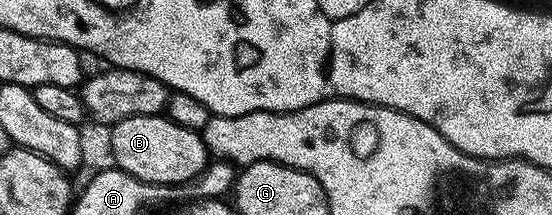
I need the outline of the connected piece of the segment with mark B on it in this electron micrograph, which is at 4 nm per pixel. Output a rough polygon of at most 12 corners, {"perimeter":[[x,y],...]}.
{"perimeter":[[169,116],[113,126],[113,164],[189,186],[211,164],[202,133]]}

